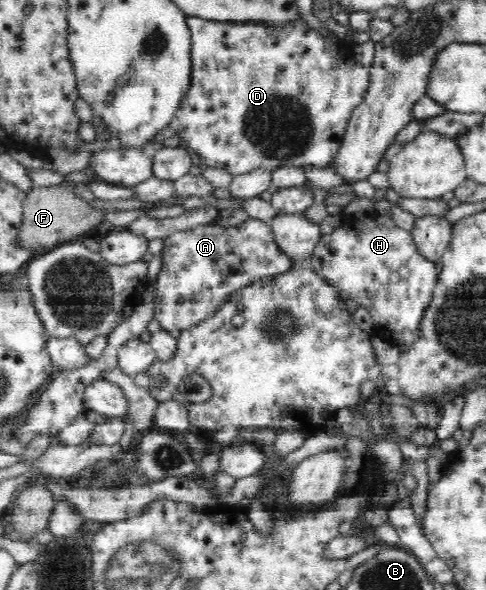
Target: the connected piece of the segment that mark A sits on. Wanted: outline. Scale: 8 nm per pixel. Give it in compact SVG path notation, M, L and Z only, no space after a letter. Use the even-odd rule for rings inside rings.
M251 217L239 226L226 228L215 222L205 223L191 230L173 232L163 239L163 244L160 252L163 263L154 283L156 289L154 318L157 319L163 331L171 333L183 332L204 321L217 312L219 307L223 307L236 290L247 287L259 279L282 275L292 268L292 260L278 250L270 225L266 221Z

